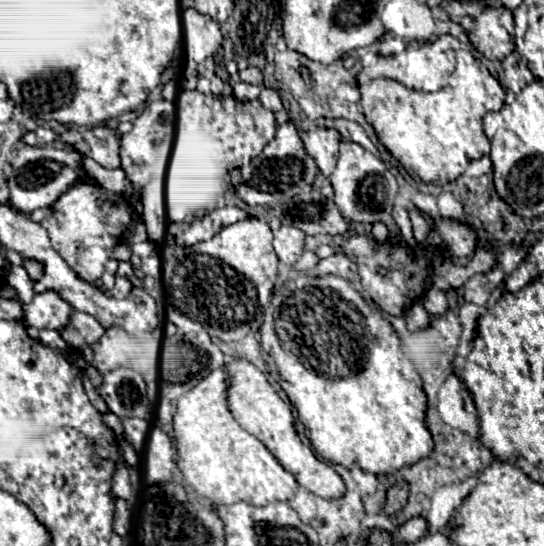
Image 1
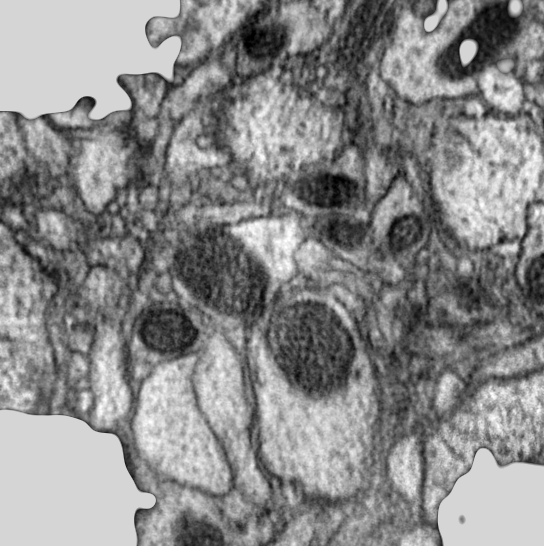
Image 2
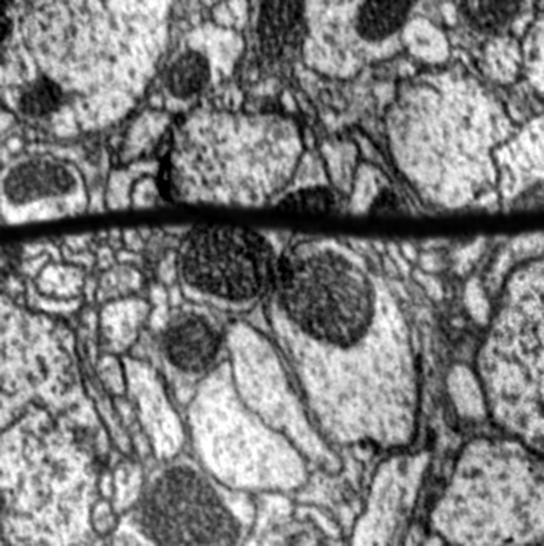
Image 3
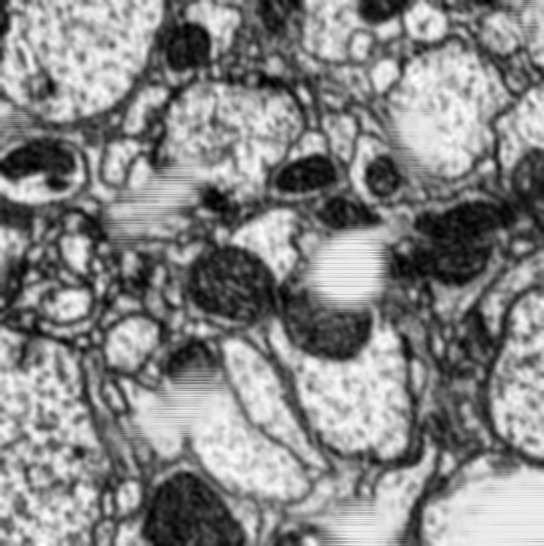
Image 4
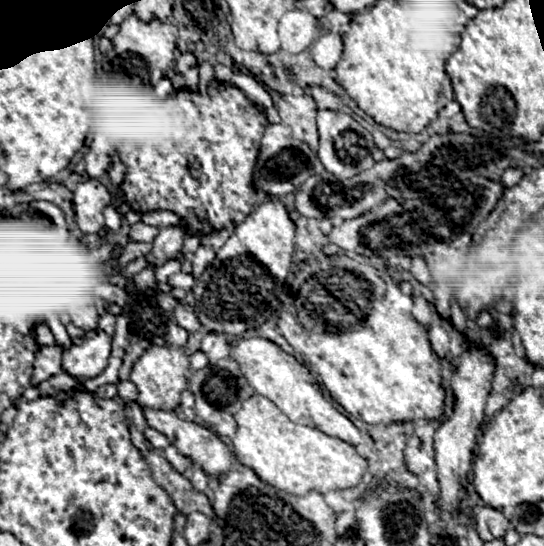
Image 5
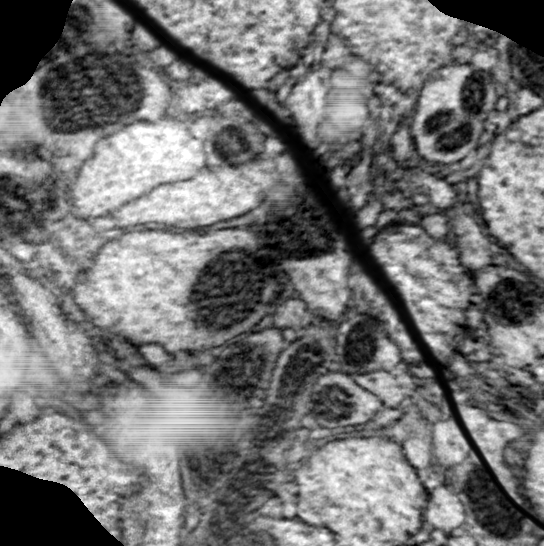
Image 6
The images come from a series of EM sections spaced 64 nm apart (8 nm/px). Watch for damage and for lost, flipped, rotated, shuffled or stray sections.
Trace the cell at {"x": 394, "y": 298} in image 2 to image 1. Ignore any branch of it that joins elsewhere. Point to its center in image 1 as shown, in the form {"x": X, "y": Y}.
{"x": 364, "y": 189}

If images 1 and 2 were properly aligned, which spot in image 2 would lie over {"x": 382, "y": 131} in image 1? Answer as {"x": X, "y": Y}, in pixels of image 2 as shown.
{"x": 435, "y": 183}

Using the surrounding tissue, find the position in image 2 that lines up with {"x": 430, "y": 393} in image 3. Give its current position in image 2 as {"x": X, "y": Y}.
{"x": 373, "y": 459}

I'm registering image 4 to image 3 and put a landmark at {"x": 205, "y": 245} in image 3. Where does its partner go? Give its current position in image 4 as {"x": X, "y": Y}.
{"x": 207, "y": 273}

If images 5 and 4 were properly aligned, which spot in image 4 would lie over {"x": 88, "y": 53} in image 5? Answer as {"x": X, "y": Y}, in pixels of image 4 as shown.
{"x": 155, "y": 11}

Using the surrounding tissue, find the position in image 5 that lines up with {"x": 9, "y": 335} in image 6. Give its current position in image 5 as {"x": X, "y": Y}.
{"x": 498, "y": 434}

